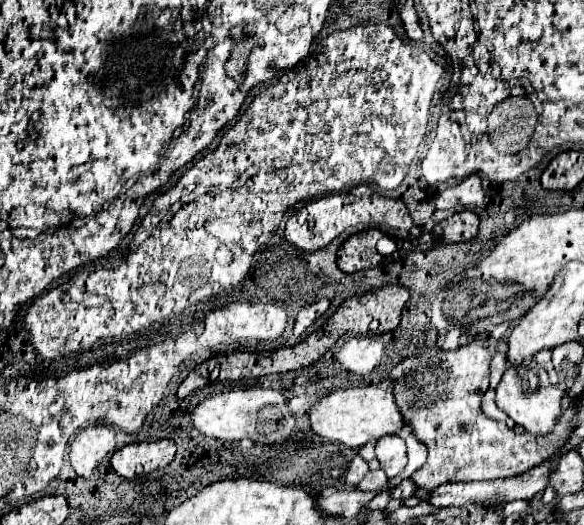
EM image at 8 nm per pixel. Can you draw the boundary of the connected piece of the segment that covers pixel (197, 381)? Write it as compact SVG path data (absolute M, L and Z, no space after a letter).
M194 368L194 370L186 376L186 380L180 384L180 388L178 388L178 398L182 400L182 398L186 398L190 392L194 392L194 390L198 390L198 388L202 388L202 386L206 386L206 376L202 376L200 368Z

